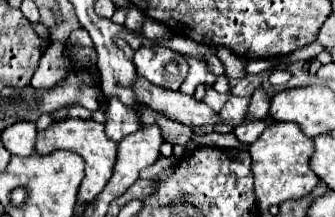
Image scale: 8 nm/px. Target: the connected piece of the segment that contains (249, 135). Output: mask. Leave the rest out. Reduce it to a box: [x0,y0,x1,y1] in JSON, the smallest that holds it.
[234,120,268,144]

